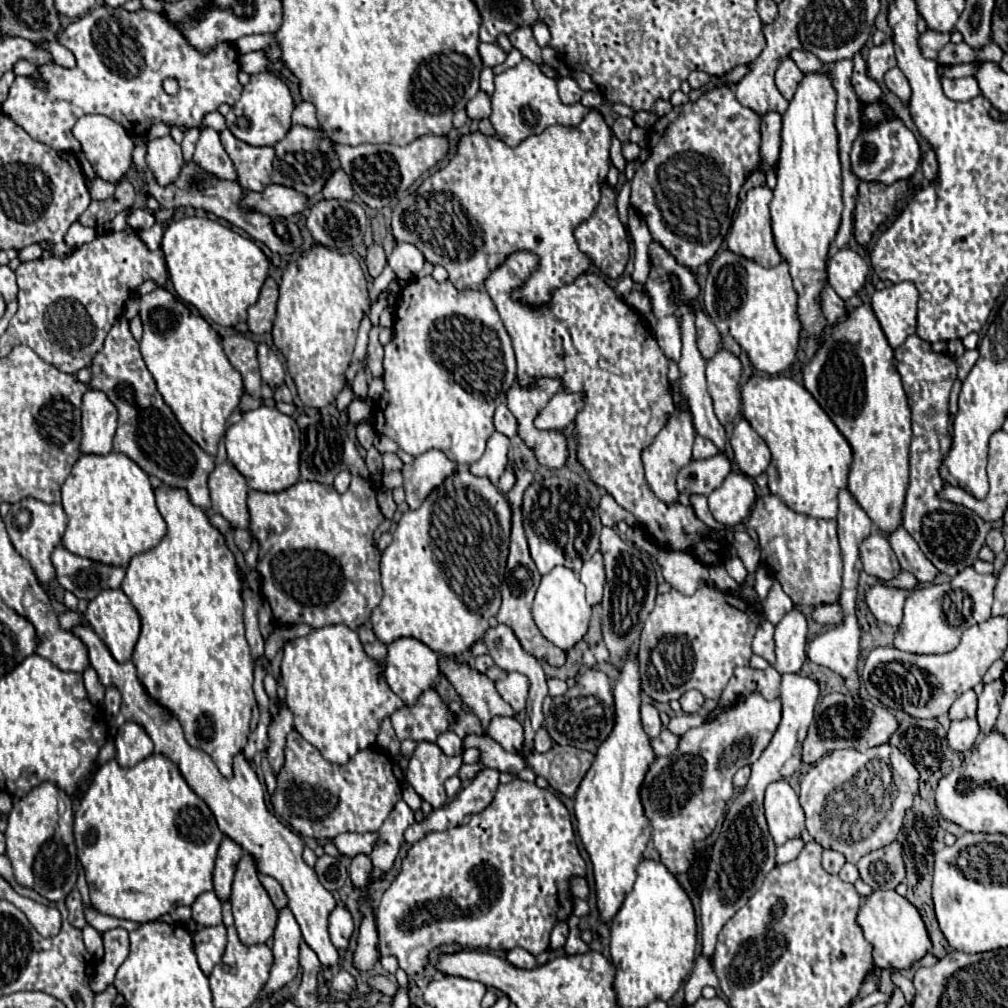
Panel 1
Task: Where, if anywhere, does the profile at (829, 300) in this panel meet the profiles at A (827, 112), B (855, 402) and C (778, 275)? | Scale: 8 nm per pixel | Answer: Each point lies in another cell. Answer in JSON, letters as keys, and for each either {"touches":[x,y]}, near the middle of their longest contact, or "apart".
{"A":{"touches":[820,305]},"B":{"touches":[840,321]},"C":"apart"}

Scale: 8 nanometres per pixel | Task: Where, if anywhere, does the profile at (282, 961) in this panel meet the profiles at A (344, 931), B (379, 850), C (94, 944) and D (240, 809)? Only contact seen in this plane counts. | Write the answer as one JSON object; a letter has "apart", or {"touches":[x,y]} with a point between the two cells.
{"A":"apart","B":"apart","C":"apart","D":{"touches":[296,922]}}

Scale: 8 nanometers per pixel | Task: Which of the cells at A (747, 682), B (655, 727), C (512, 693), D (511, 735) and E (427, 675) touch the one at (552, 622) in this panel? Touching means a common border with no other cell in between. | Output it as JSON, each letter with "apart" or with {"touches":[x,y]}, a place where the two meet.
{"A":"apart","B":"apart","C":"apart","D":"apart","E":"apart"}

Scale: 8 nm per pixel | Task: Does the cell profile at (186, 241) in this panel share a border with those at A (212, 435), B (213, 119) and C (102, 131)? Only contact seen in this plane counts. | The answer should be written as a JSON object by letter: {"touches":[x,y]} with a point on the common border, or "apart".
{"A":{"touches":[181,299]},"B":"apart","C":"apart"}

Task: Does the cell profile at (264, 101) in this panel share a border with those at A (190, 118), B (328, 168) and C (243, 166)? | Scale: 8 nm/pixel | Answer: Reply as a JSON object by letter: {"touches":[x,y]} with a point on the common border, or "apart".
{"A":{"touches":[239,96]},"B":{"touches":[284,135]},"C":{"touches":[244,141]}}

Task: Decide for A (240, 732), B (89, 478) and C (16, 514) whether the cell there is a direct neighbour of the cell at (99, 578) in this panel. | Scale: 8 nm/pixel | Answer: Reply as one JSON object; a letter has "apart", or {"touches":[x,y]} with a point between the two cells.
{"A":{"touches":[123,578]},"B":{"touches":[90,558]},"C":{"touches":[52,563]}}

